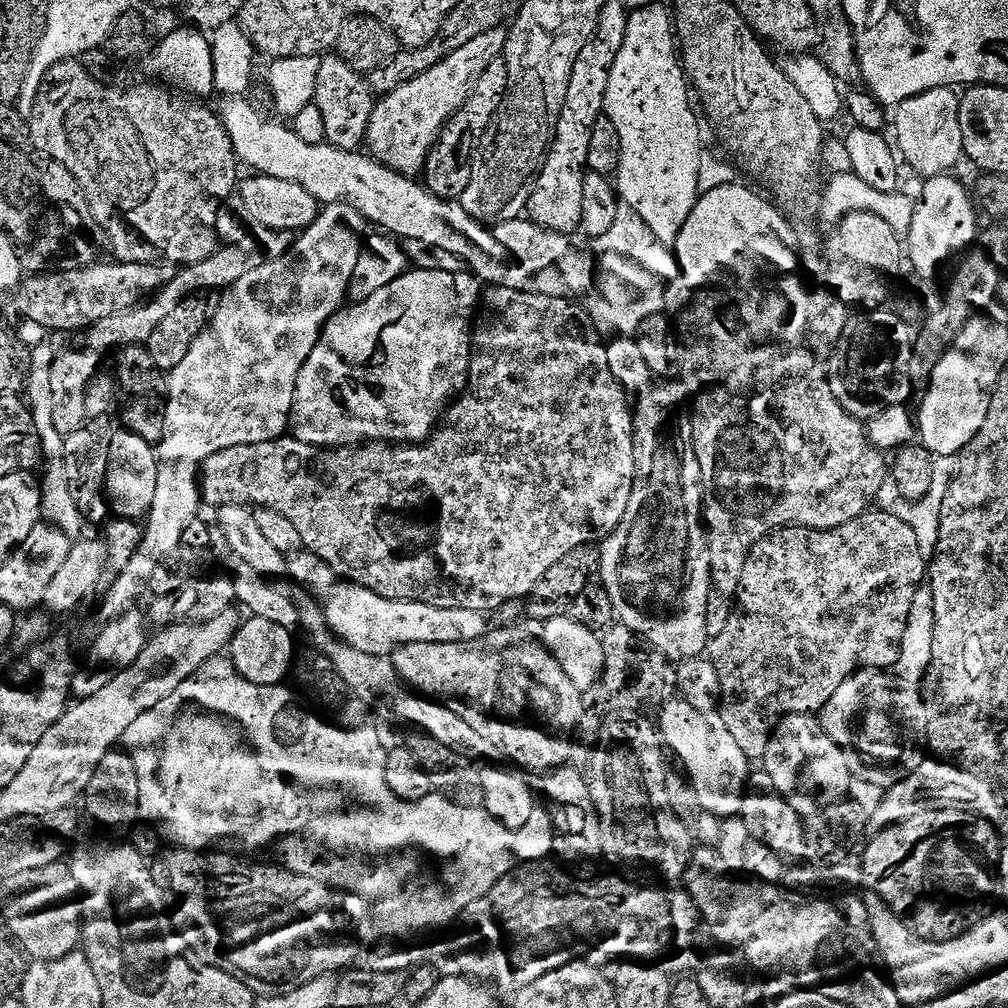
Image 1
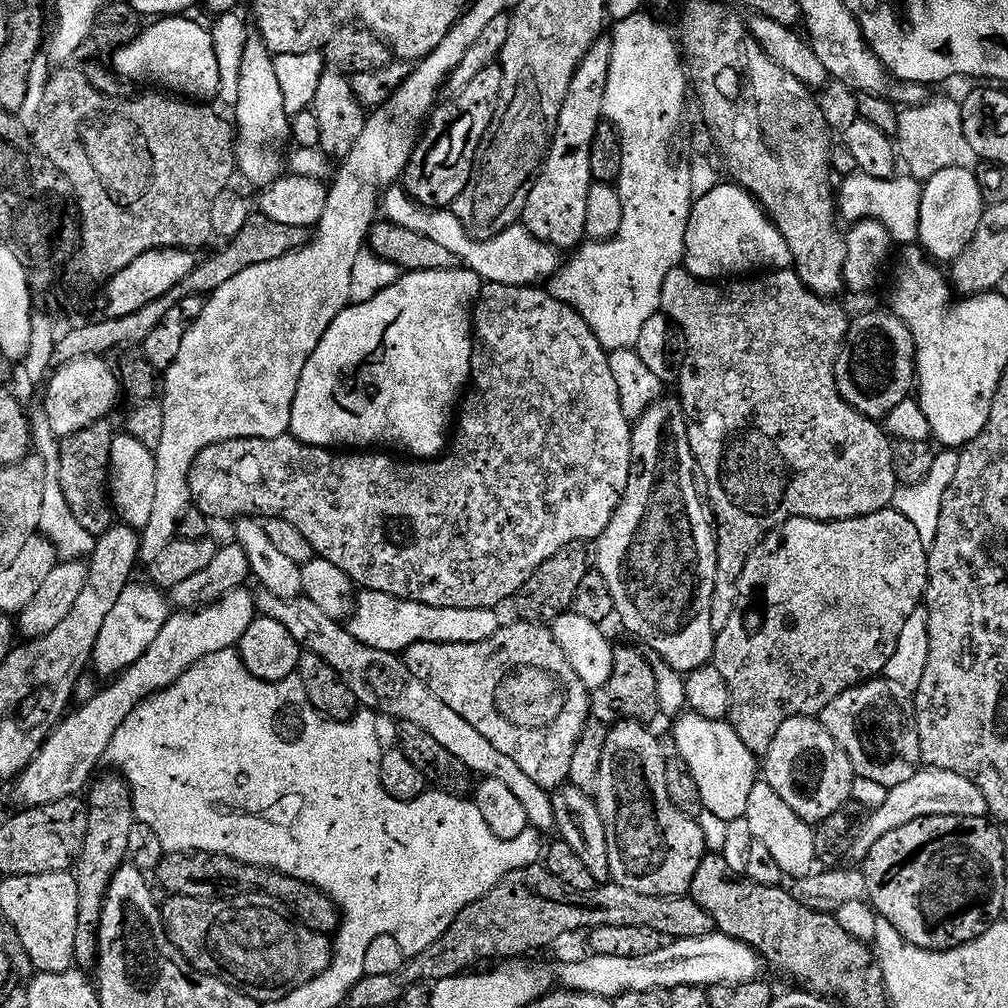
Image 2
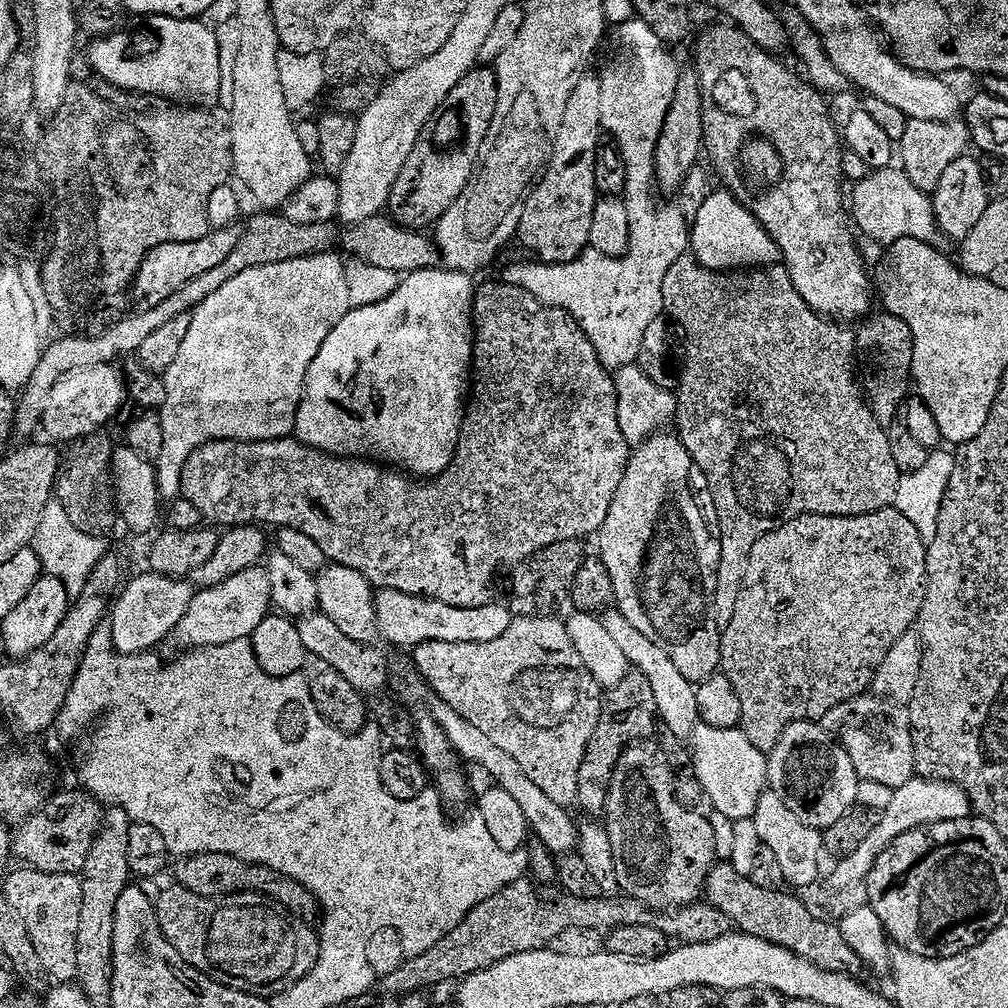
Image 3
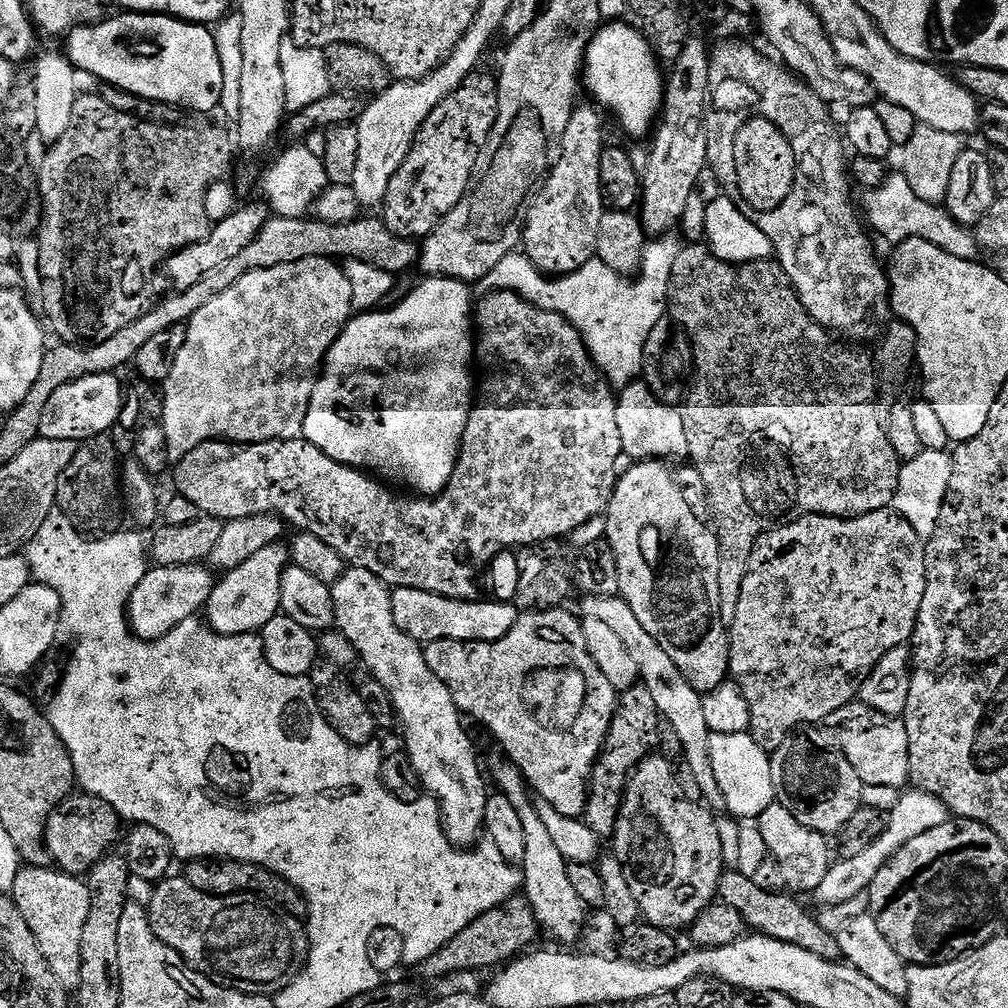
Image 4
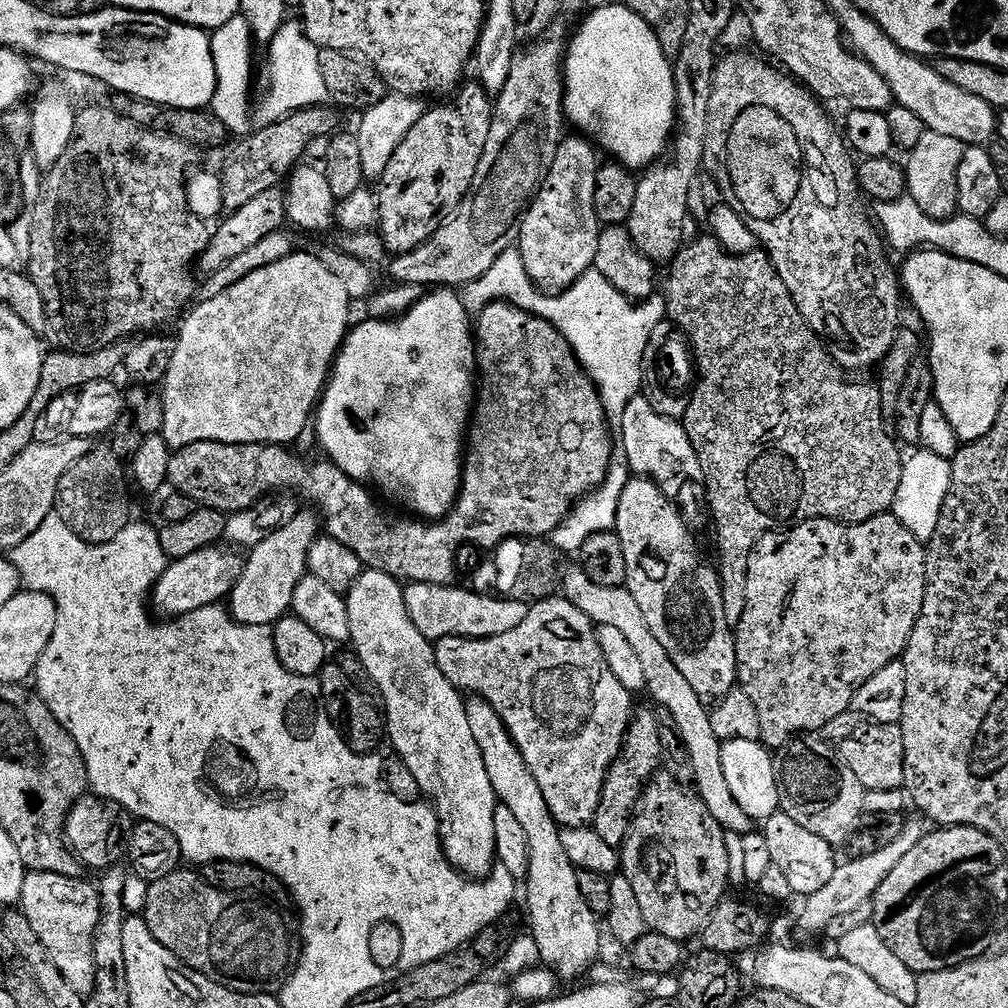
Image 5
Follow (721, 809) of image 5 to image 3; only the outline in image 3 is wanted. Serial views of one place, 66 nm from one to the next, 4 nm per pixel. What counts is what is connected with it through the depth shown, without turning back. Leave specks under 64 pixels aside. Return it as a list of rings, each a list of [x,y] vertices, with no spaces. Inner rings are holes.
[[[609,610],[602,616],[606,630],[610,630],[610,638],[614,638],[614,643],[622,649],[622,654],[626,654],[629,665],[635,671],[646,674],[650,678],[650,687],[654,690],[654,702],[656,703],[656,715],[676,736],[691,737],[692,731],[700,723],[698,714],[698,703],[695,698],[697,685],[691,684],[686,678],[682,678],[682,673],[674,662],[670,662],[670,657],[662,646],[650,642],[646,634],[638,634],[630,622],[618,610]]]

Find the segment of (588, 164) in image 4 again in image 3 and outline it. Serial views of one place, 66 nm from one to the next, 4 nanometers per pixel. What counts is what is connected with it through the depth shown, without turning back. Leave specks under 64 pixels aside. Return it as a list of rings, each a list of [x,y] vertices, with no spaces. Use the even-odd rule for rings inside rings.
[[[585,75],[574,86],[570,102],[566,106],[566,115],[562,117],[562,126],[556,131],[556,146],[548,167],[544,169],[538,183],[528,194],[528,201],[522,214],[518,233],[519,243],[524,243],[533,252],[537,261],[546,264],[565,264],[577,260],[590,247],[590,226],[594,222],[594,206],[598,199],[594,182],[594,158],[596,148],[602,142],[602,86],[597,77]]]

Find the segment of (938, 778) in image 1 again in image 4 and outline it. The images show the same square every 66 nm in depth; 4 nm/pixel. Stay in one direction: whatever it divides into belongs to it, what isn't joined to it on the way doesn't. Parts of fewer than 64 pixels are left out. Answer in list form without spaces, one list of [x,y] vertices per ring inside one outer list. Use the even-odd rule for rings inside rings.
[[[919,790],[905,791],[898,806],[894,806],[888,813],[886,830],[882,830],[882,834],[878,834],[878,838],[874,838],[874,842],[870,842],[870,846],[866,846],[862,854],[857,854],[855,858],[837,859],[829,867],[826,878],[822,878],[822,882],[816,887],[815,899],[820,899],[821,905],[831,906],[846,902],[855,896],[865,895],[878,870],[882,870],[882,866],[886,866],[886,862],[890,862],[890,858],[894,858],[894,854],[898,854],[898,850],[906,846],[906,842],[918,838],[918,834],[926,834],[926,830],[934,830],[934,826],[942,826],[949,818],[948,807],[938,798]]]

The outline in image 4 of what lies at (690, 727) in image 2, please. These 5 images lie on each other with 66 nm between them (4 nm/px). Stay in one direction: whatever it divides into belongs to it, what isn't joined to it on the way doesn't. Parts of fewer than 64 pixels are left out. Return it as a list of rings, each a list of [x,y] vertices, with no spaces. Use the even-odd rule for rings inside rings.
[[[748,732],[742,734],[718,734],[708,737],[708,760],[712,764],[712,773],[722,790],[724,808],[737,821],[756,822],[771,804],[777,803],[772,757]]]

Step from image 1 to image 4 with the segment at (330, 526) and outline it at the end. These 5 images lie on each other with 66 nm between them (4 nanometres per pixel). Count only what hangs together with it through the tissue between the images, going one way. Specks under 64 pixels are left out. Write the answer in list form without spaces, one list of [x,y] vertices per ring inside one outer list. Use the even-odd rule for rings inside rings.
[[[513,292],[483,293],[483,295],[479,297],[478,303],[474,308],[474,356],[477,361],[484,360],[485,380],[482,381],[481,384],[479,381],[478,391],[474,396],[472,413],[466,422],[466,430],[464,431],[462,446],[460,447],[460,457],[456,463],[454,474],[450,478],[448,485],[434,497],[429,498],[419,494],[404,494],[408,496],[399,496],[398,493],[391,492],[391,490],[388,489],[391,487],[389,487],[387,483],[381,482],[375,475],[369,474],[367,471],[358,468],[351,468],[349,464],[339,464],[338,462],[334,462],[334,458],[330,458],[325,454],[325,452],[318,450],[318,446],[314,446],[308,440],[303,438],[297,438],[295,440],[267,440],[266,442],[258,442],[257,444],[237,444],[226,440],[207,440],[202,446],[194,446],[194,450],[190,450],[190,454],[186,454],[181,458],[181,460],[175,461],[175,491],[181,496],[190,498],[190,502],[194,502],[194,506],[198,506],[198,510],[201,514],[212,516],[215,520],[227,522],[229,520],[237,520],[238,518],[250,518],[254,514],[266,514],[267,512],[271,512],[273,516],[280,517],[281,520],[287,522],[291,525],[291,527],[293,524],[293,526],[296,527],[296,530],[314,534],[314,538],[322,538],[322,542],[326,542],[326,546],[331,546],[333,550],[338,550],[338,554],[344,560],[345,565],[353,568],[361,568],[362,570],[370,570],[370,574],[374,574],[378,577],[383,584],[388,585],[389,589],[395,590],[398,588],[409,588],[410,590],[426,590],[430,594],[438,594],[439,596],[454,598],[455,600],[475,600],[478,596],[478,581],[481,579],[482,573],[493,562],[499,561],[496,559],[498,559],[503,552],[508,552],[511,548],[516,548],[515,550],[523,550],[525,548],[529,548],[531,544],[541,544],[547,540],[571,537],[572,532],[581,528],[587,520],[595,520],[603,517],[608,511],[608,503],[610,502],[610,498],[616,489],[618,469],[621,467],[620,460],[622,461],[624,451],[622,450],[622,434],[618,430],[618,410],[616,409],[617,393],[614,391],[613,385],[609,384],[608,381],[600,375],[600,369],[597,368],[596,363],[593,362],[592,355],[588,352],[588,348],[584,345],[584,339],[580,337],[576,327],[574,327],[573,324],[571,324],[571,322],[569,322],[569,320],[567,320],[562,314],[558,314],[557,312],[547,312],[541,308],[535,308],[535,306],[533,306],[530,302],[526,302],[523,298],[521,298],[521,296],[514,294]]]

